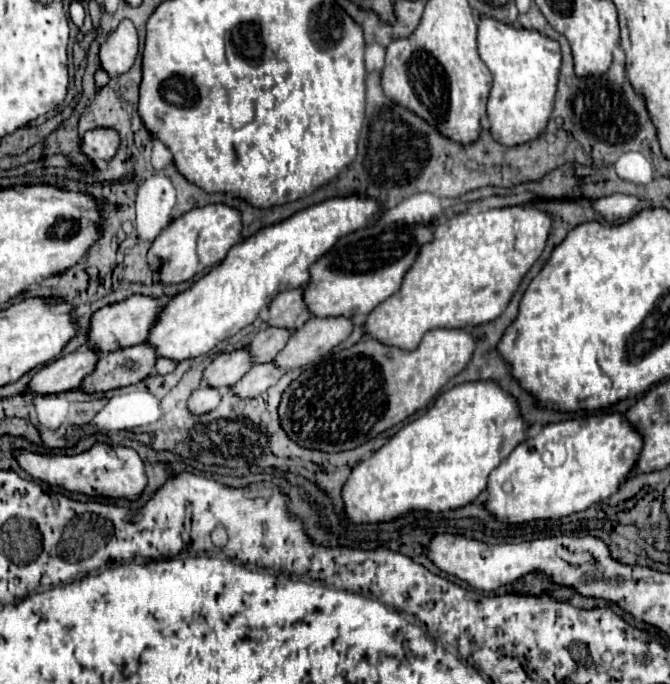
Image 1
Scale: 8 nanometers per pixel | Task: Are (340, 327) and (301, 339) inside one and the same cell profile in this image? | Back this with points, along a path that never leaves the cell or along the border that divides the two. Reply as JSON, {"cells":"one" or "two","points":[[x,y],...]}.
{"cells":"one","points":[[305,339]]}

